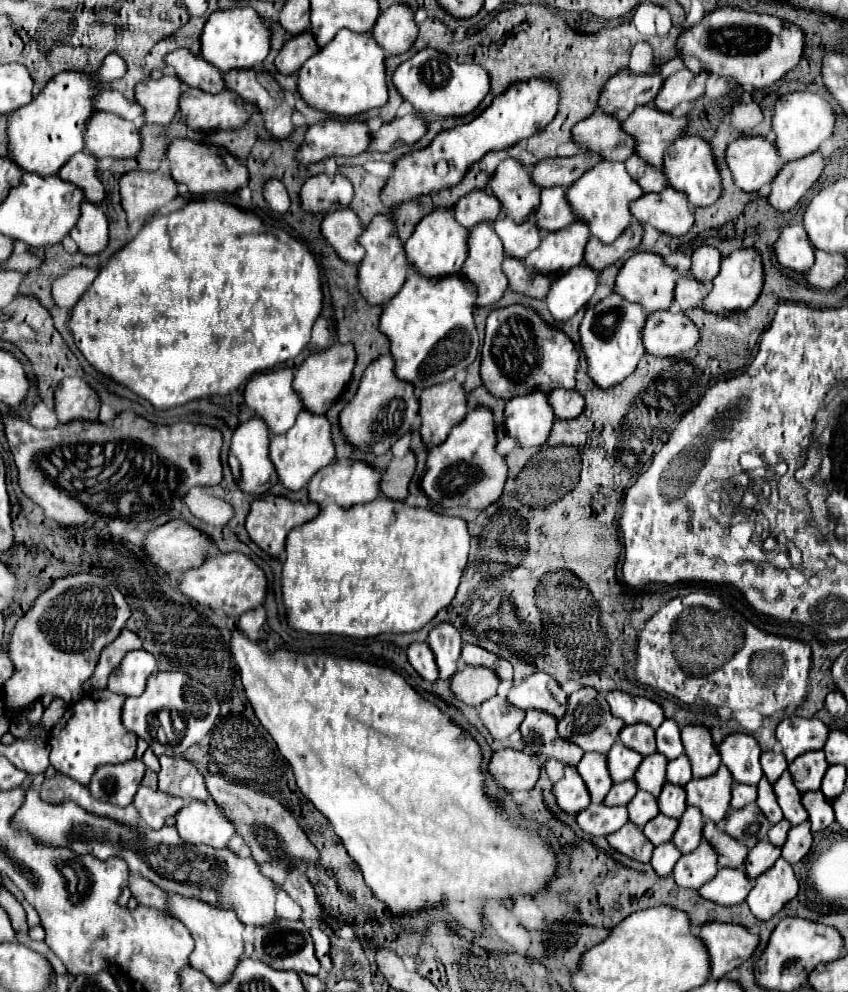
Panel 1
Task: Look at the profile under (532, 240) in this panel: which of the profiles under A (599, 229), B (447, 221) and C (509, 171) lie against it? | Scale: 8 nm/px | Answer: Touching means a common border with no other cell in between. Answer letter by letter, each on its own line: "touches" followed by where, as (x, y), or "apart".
A: apart
B: apart
C: touches (515, 220)

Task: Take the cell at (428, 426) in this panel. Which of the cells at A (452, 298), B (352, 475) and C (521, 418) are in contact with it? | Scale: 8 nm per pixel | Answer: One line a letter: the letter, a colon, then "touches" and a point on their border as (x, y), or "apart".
A: touches (435, 384)
B: apart
C: apart

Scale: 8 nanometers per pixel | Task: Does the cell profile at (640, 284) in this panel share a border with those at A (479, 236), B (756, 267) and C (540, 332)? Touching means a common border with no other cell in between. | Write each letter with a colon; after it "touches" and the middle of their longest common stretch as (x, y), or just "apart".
A: apart
B: apart
C: apart

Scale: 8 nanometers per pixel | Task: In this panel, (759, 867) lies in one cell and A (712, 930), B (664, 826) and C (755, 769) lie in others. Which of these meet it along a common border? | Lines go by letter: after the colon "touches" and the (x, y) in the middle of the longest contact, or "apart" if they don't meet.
A: apart
B: apart
C: apart

